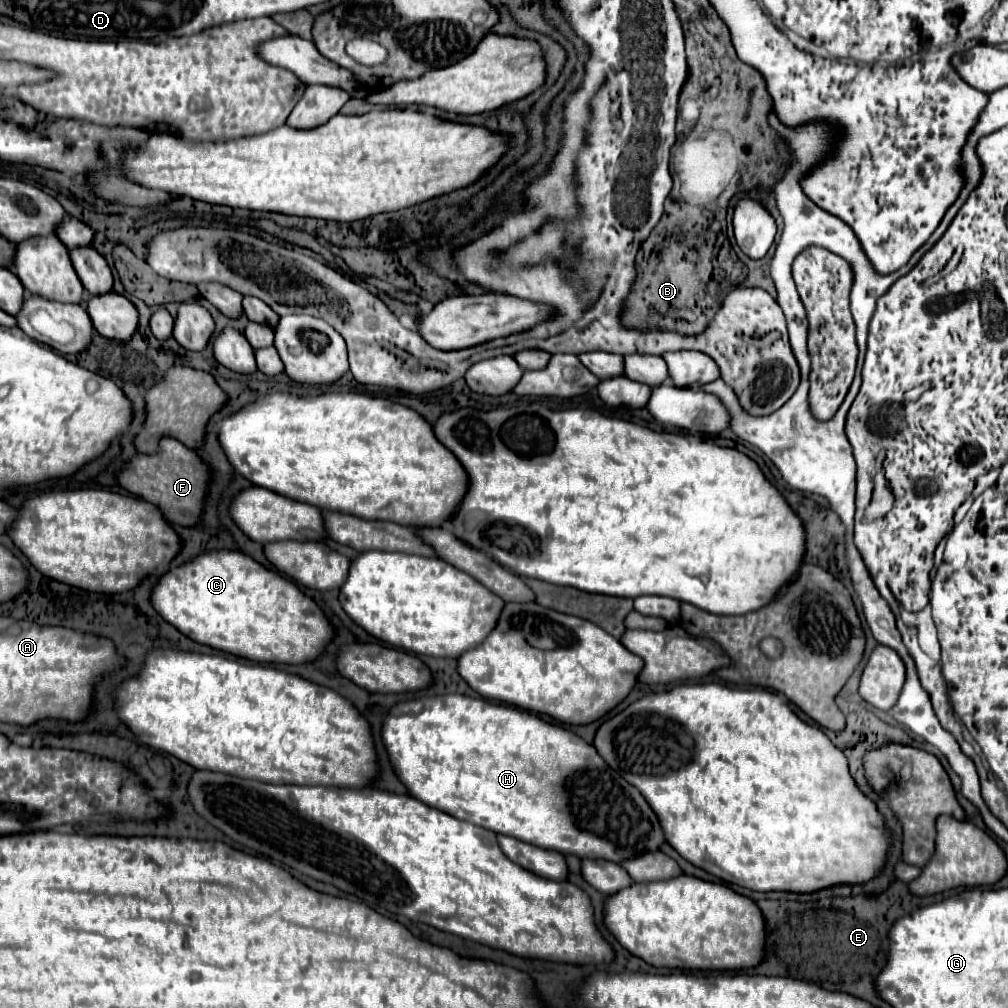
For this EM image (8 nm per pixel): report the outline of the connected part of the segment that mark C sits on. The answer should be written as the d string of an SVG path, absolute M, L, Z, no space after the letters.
M209 551L181 567L169 569L153 589L151 601L165 621L175 625L183 635L191 637L193 641L259 663L311 663L335 637L335 629L325 613L293 581L289 581L281 573L265 569L255 559L239 551Z

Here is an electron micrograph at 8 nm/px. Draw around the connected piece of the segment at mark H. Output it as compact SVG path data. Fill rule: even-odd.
M463 695L421 697L421 699L399 703L389 711L389 715L385 717L385 723L383 723L383 741L385 741L385 747L389 751L389 759L395 767L395 773L407 785L407 789L411 791L413 797L417 797L419 801L423 801L427 805L433 805L439 811L453 815L457 819L479 825L483 829L489 829L489 831L495 831L501 835L509 835L509 837L521 839L525 843L543 847L543 849L555 849L555 851L565 853L565 855L571 853L571 855L577 855L581 859L605 859L605 861L613 861L613 863L623 863L627 859L657 851L665 843L661 823L659 823L655 811L645 801L645 797L637 791L637 787L633 787L631 783L625 783L625 779L619 773L615 773L601 759L601 755L597 753L597 749L593 745L585 743L581 737L577 737L575 733L571 733L563 727L541 721L539 717L531 715L529 711L519 711L519 709L505 707L505 705L493 705L489 701L471 699L471 697L463 697Z

